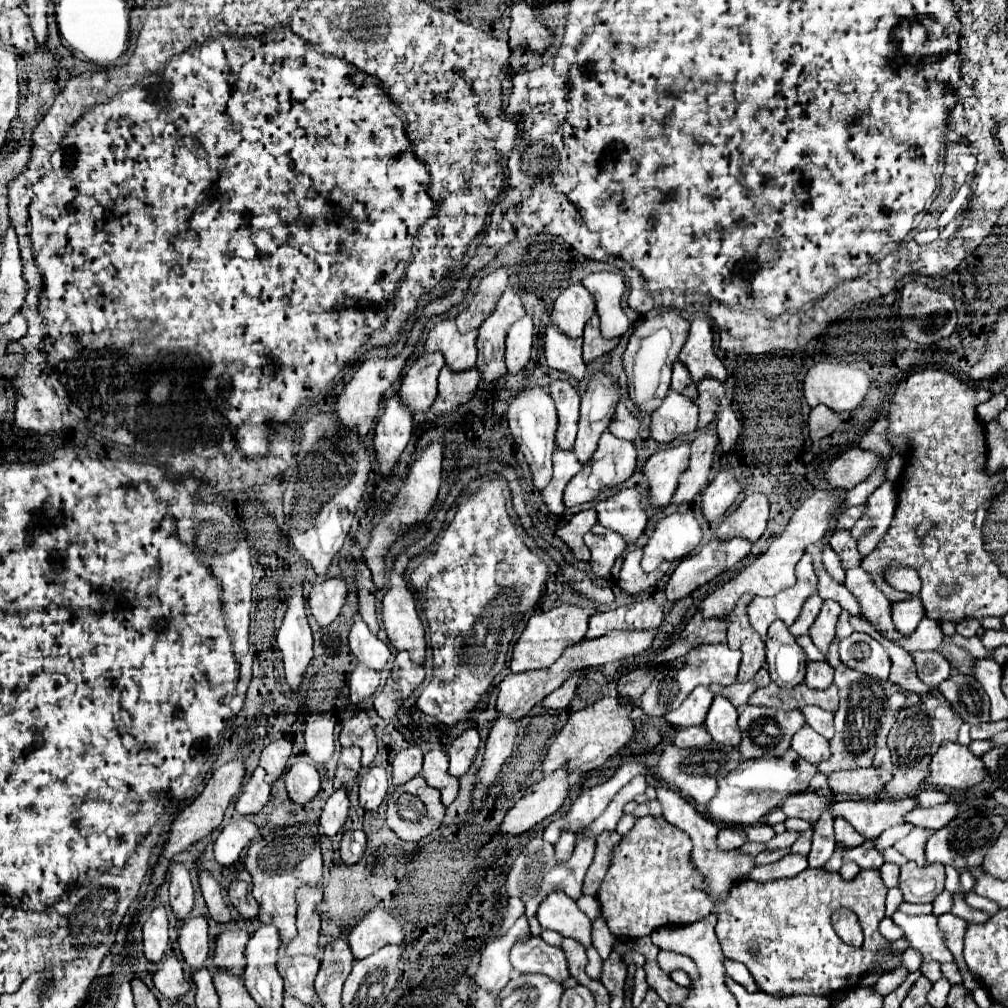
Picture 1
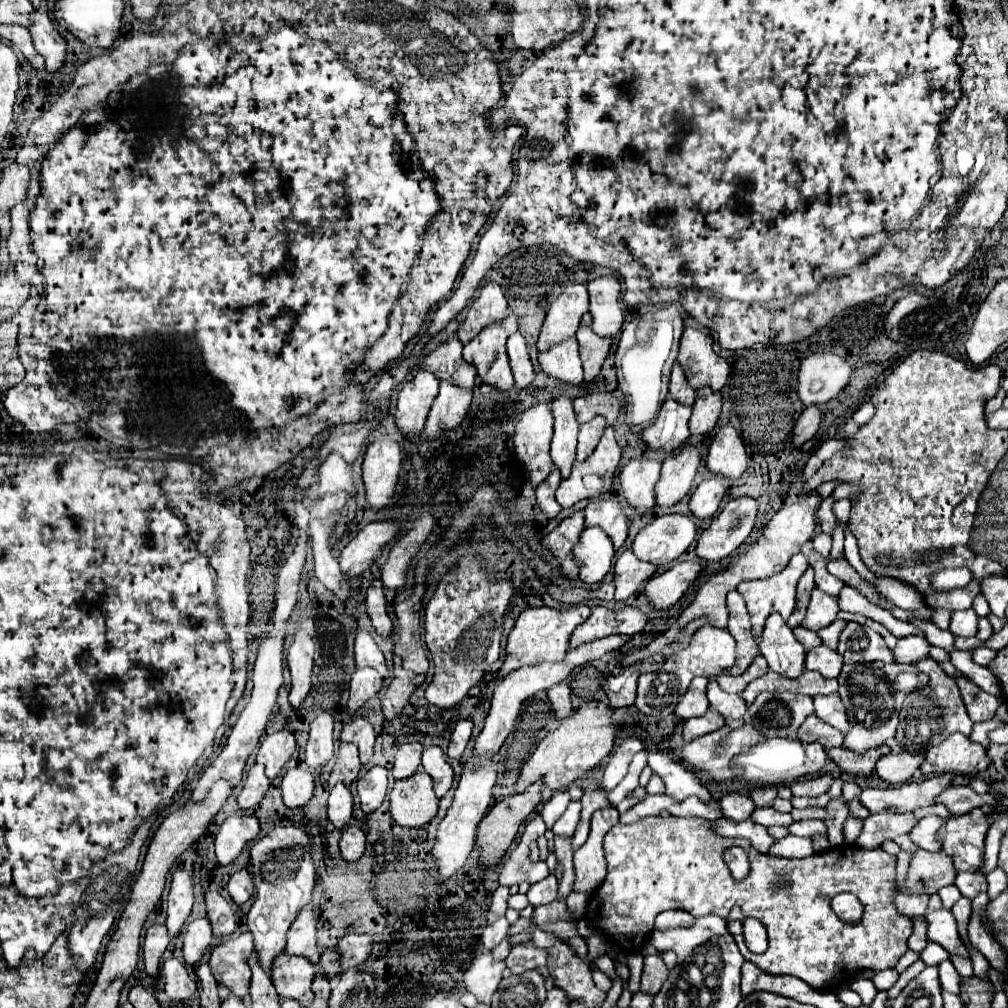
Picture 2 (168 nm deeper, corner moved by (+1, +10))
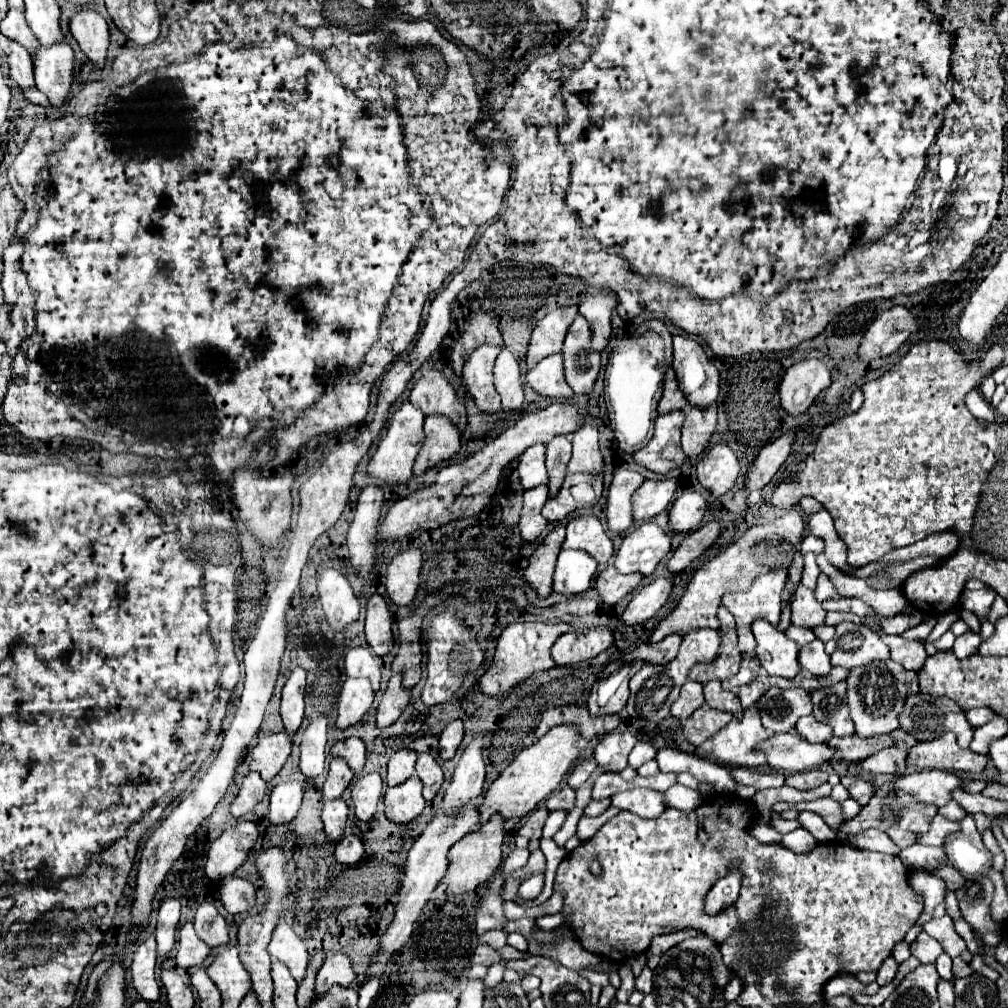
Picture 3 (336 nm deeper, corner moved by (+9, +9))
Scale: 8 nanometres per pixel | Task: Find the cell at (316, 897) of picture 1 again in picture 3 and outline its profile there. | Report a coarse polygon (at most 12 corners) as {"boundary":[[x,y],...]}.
{"boundary":[[278,924],[268,952],[300,982],[308,950],[292,924]]}

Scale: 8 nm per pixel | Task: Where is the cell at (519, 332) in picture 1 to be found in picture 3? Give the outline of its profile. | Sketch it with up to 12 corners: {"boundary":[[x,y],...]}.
{"boundary":[[508,348],[496,358],[502,410],[520,410],[520,364]]}

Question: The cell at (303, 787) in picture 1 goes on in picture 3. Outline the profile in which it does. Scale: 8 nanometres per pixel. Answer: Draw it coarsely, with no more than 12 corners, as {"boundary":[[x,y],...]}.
{"boundary":[[302,784],[270,792],[272,824],[288,824],[302,804]]}

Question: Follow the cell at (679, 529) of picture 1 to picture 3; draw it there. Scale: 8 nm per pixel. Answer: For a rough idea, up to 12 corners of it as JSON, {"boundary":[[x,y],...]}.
{"boundary":[[644,522],[624,538],[614,566],[650,576],[672,532]]}

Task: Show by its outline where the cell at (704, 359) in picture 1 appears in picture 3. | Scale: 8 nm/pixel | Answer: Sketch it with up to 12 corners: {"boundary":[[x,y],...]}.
{"boundary":[[674,336],[672,368],[692,406],[710,406],[720,374],[696,340]]}

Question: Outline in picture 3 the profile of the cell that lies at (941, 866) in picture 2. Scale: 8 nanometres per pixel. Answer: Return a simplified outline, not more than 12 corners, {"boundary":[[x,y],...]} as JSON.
{"boundary":[[950,864],[928,872],[946,882],[946,890],[958,890],[964,884],[960,872]]}

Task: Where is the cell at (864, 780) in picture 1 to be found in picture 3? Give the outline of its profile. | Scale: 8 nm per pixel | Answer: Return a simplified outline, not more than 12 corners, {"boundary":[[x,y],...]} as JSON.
{"boundary":[[856,736],[832,738],[844,762],[864,758],[892,746],[890,736],[858,740]]}

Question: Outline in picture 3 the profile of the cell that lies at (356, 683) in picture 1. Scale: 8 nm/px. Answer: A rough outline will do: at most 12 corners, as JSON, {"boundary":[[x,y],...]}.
{"boundary":[[348,678],[338,700],[338,728],[348,728],[374,702],[370,680]]}

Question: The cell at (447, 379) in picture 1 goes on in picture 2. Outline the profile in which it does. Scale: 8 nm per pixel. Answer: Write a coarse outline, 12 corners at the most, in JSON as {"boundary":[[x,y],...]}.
{"boundary":[[440,383],[424,435],[436,439],[458,429],[472,391]]}

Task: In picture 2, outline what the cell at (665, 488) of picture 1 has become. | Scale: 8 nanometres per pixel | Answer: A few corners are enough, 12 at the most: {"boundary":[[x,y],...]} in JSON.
{"boundary":[[636,459],[622,467],[626,503],[652,511],[660,461]]}

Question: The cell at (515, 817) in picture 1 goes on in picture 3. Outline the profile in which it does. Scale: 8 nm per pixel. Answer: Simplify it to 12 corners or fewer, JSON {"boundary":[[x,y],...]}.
{"boundary":[[494,814],[450,848],[442,880],[470,892],[502,862],[506,820]]}

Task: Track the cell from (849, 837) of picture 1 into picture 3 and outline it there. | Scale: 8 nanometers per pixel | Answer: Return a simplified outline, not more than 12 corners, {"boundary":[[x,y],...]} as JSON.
{"boundary":[[854,776],[840,782],[850,798],[864,806],[874,794],[872,784]]}

